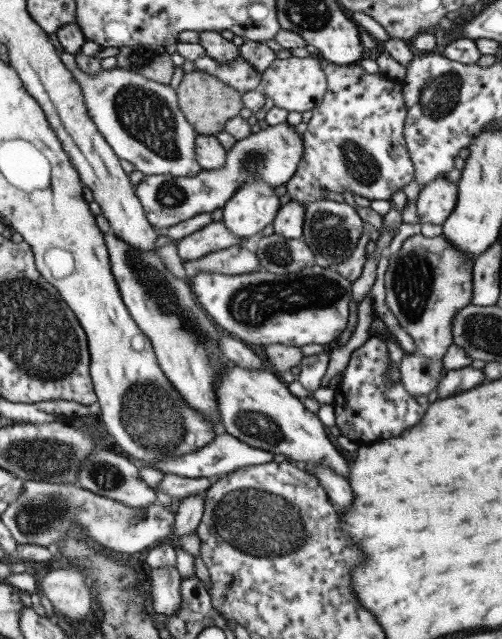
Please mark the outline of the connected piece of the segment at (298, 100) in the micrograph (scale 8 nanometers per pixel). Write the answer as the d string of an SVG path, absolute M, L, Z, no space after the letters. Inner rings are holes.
M317 57L308 58L286 58L286 60L274 60L272 65L261 74L259 89L264 96L270 97L274 102L274 107L288 110L288 112L312 111L322 103L326 95L327 79Z

